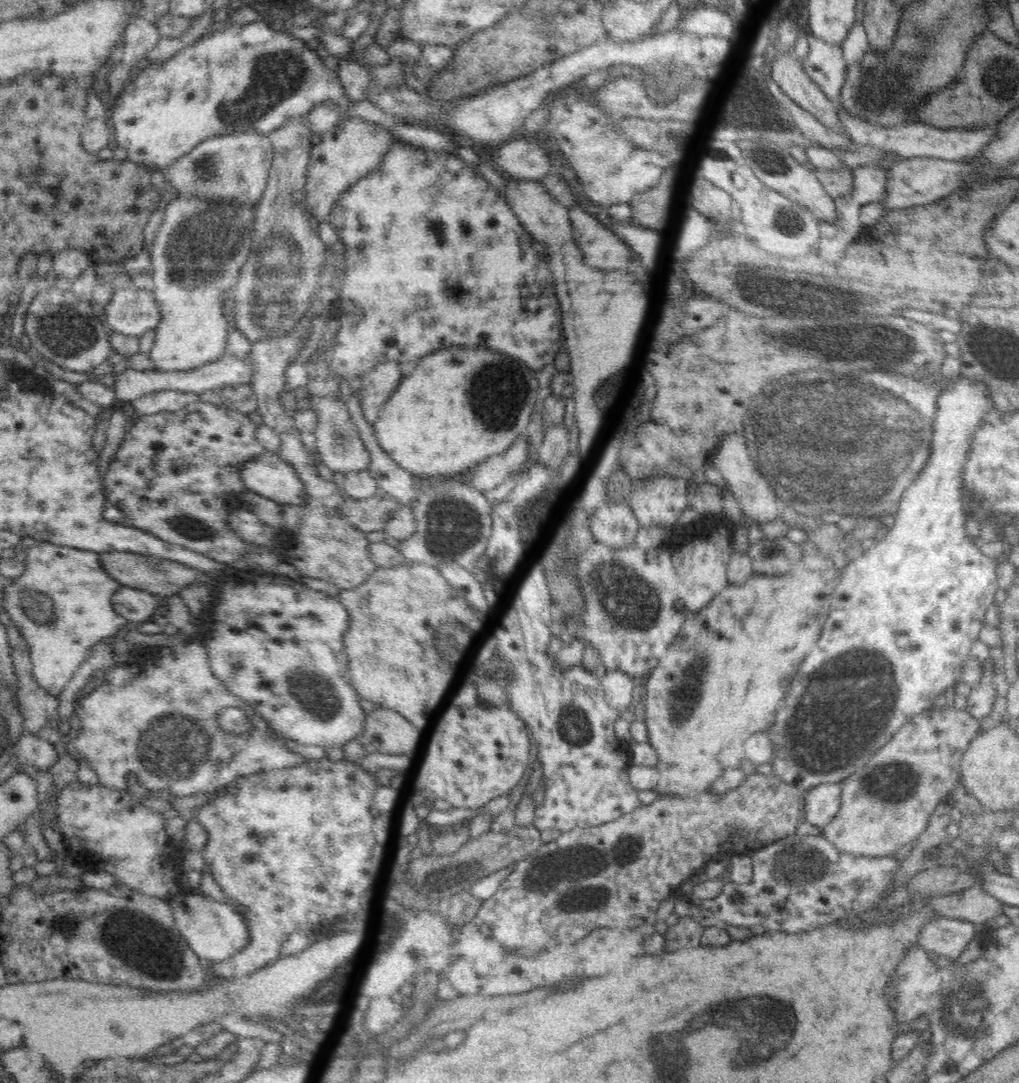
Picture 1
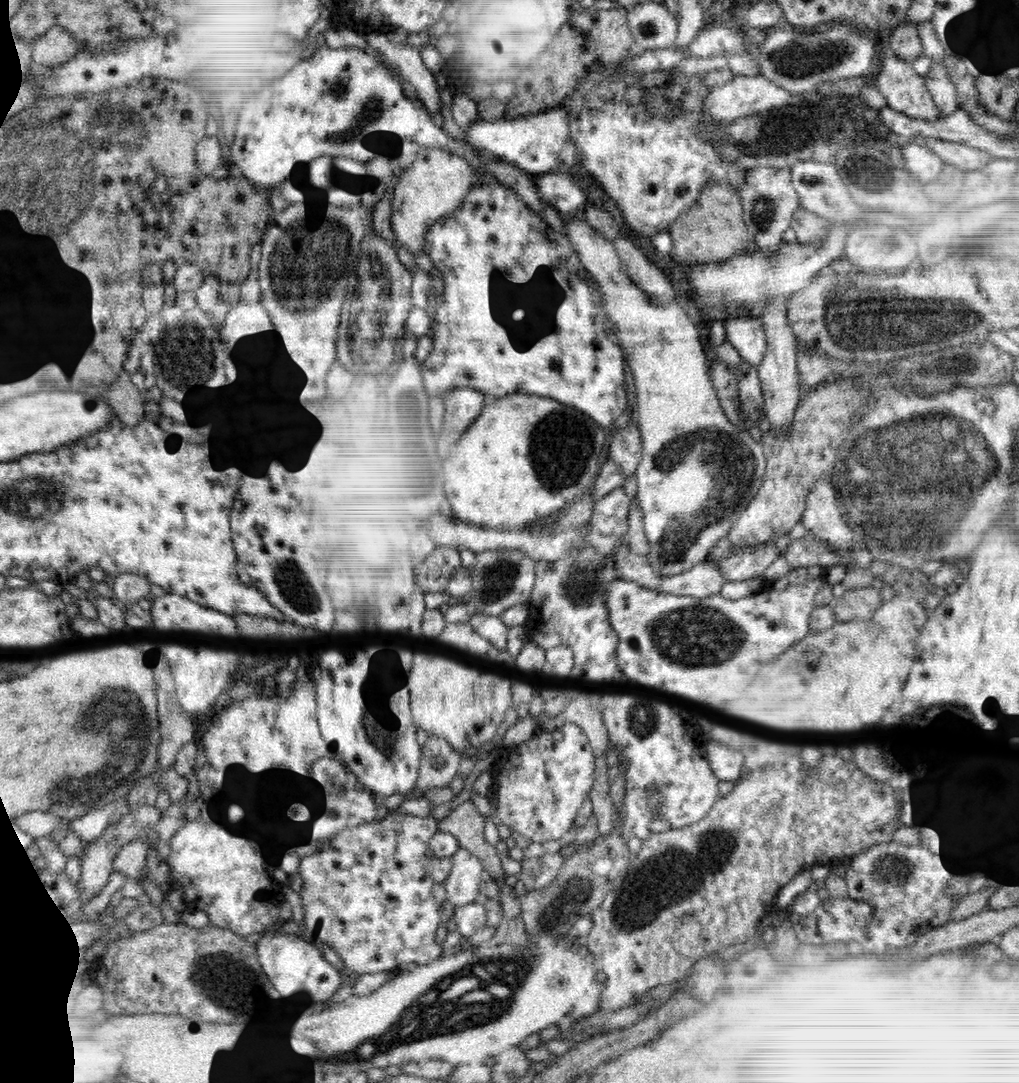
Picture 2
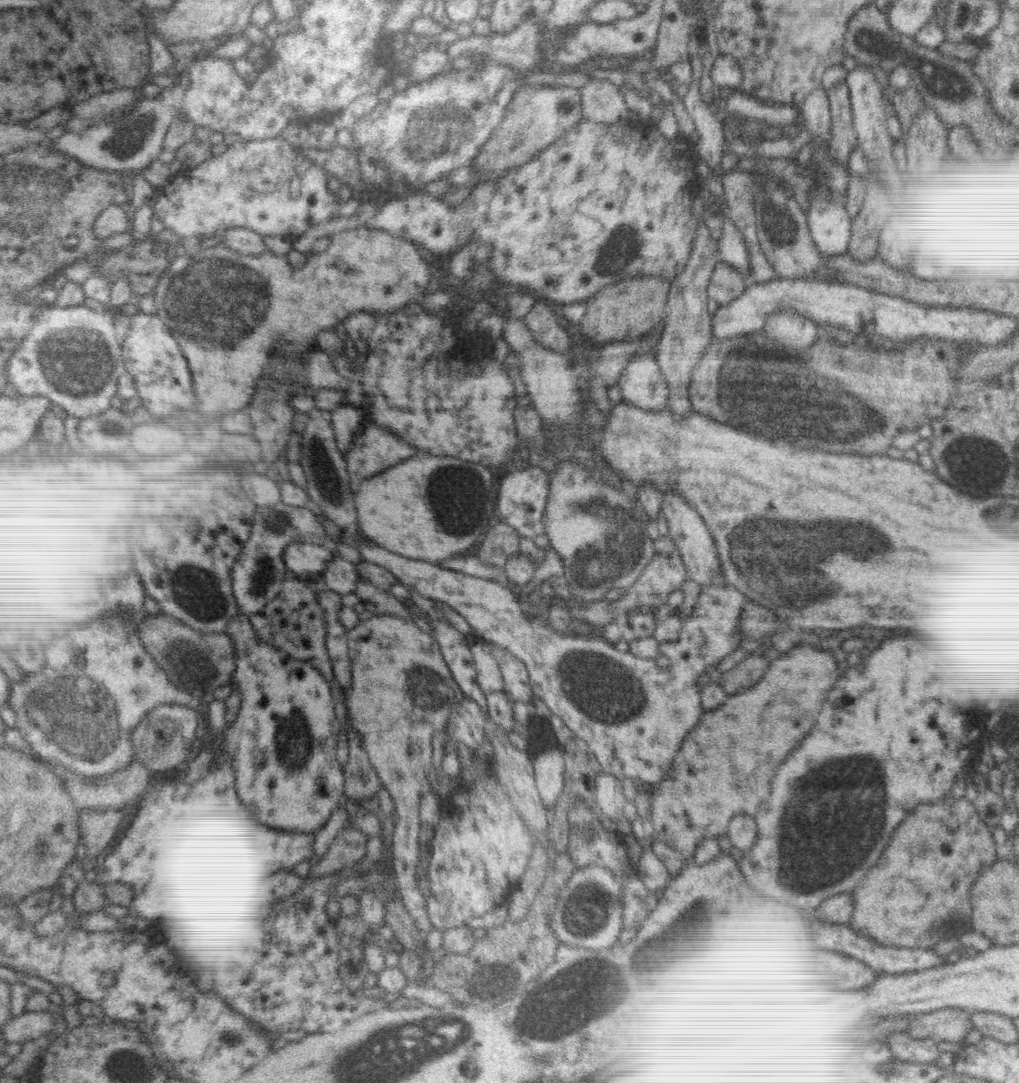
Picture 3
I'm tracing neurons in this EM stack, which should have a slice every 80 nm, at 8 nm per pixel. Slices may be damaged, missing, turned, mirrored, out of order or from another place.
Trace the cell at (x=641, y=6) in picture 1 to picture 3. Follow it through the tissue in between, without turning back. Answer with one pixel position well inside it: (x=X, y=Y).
(x=601, y=102)

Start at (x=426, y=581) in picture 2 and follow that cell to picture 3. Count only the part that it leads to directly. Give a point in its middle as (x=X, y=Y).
(x=380, y=577)

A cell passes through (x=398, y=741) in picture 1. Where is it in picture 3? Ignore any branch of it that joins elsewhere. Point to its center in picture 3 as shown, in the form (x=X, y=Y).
(x=360, y=781)

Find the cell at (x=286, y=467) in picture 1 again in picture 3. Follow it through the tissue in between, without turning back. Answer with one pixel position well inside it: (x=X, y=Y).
(x=306, y=561)

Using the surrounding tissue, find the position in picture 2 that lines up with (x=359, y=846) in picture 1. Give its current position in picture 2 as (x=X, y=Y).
(x=421, y=888)

